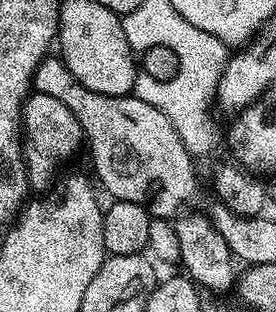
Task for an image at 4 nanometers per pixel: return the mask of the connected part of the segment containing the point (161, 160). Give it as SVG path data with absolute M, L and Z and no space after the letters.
M45 57L33 76L35 91L57 97L77 117L85 136L86 146L91 146L91 163L99 174L105 190L112 200L133 201L157 219L174 220L184 210L186 203L195 199L199 179L195 176L196 160L187 152L177 129L169 117L153 105L130 95L102 95L85 89L69 73L62 58Z

